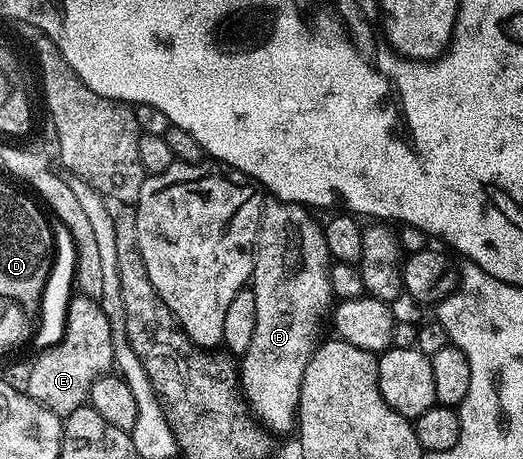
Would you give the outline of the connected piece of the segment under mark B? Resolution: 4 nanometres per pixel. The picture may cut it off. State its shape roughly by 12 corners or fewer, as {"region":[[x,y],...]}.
{"region":[[264,200],[237,385],[272,434],[333,301],[323,225]]}

